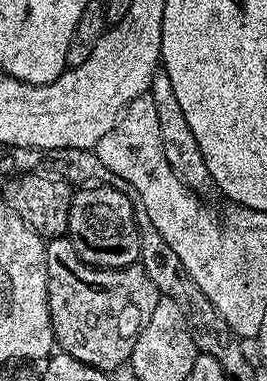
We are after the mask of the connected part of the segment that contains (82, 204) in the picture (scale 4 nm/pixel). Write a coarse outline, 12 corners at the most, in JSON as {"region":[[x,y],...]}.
{"region":[[79,188],[69,232],[107,269],[144,252],[131,194]]}

